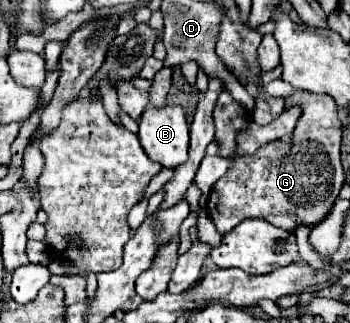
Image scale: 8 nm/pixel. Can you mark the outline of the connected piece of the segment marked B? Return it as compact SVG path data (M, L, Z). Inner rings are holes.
M147 108L139 120L139 140L145 154L163 168L177 168L187 162L189 126L183 108Z

